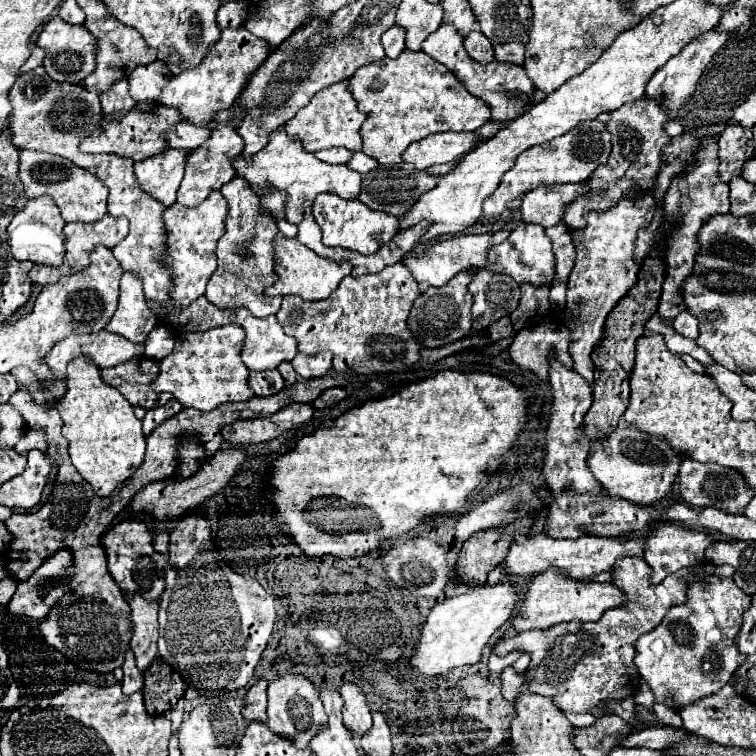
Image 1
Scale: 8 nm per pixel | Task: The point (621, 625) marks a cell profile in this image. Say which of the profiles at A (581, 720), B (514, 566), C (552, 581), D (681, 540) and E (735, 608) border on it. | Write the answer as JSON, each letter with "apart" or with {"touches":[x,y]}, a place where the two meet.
{"A":{"touches":[578,712]},"B":{"touches":[623,557]},"C":{"touches":[582,620]},"D":{"touches":[649,571]},"E":{"touches":[655,627]}}

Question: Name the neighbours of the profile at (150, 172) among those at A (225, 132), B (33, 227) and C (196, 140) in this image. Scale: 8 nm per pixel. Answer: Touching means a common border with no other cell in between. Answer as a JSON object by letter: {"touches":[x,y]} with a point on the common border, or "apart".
{"A":{"touches":[183,175]},"B":"apart","C":{"touches":[180,148]}}

